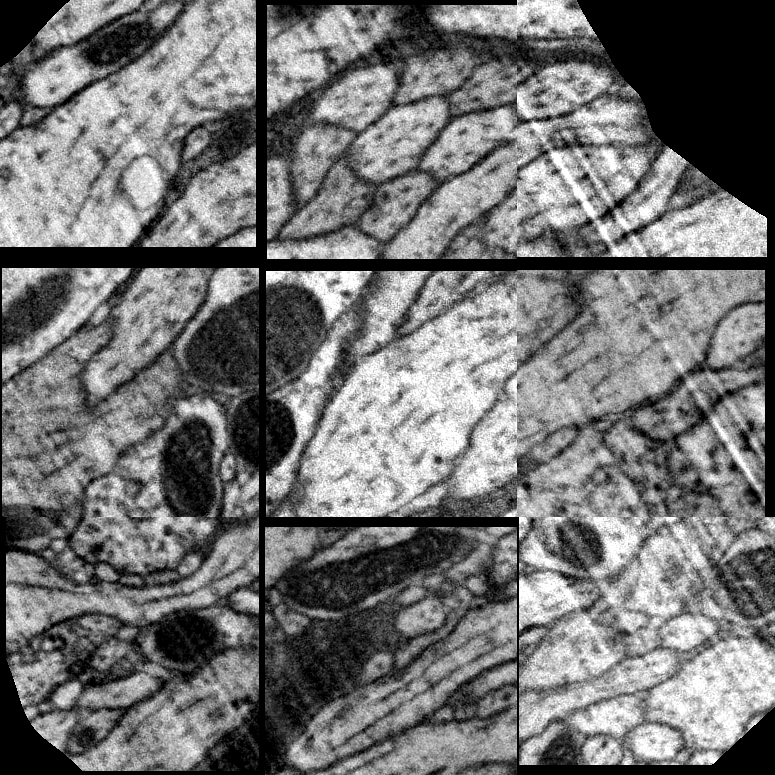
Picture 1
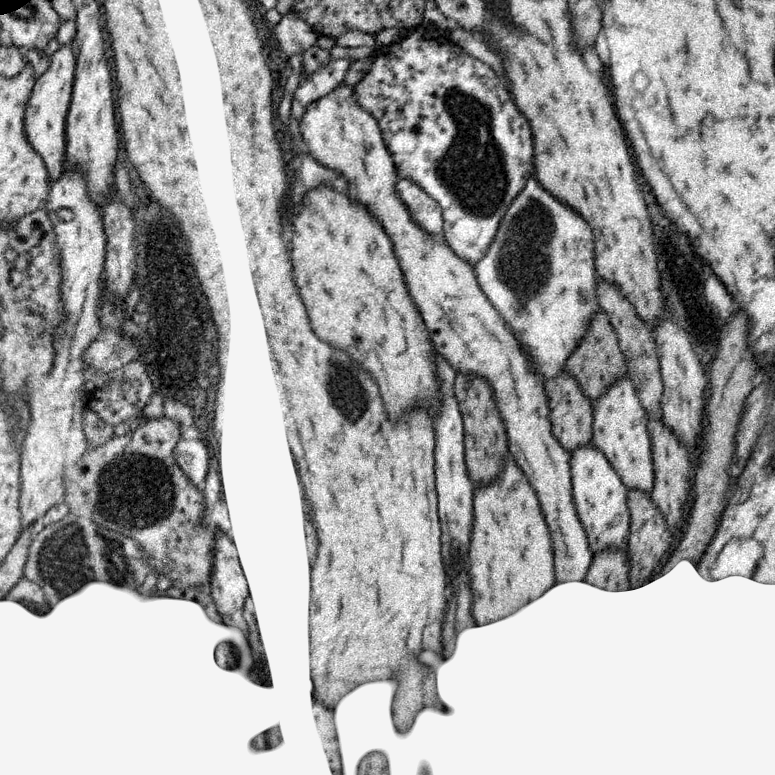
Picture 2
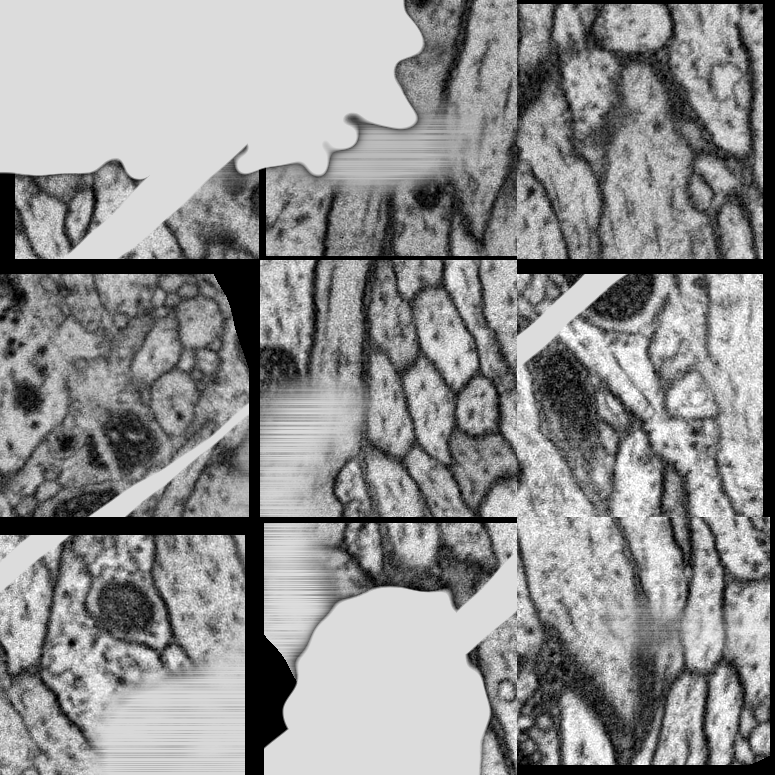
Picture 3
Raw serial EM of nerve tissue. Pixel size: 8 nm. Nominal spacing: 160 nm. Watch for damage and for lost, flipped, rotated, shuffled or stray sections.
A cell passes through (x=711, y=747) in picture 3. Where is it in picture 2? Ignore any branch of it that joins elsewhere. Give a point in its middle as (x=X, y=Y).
(x=45, y=123)

